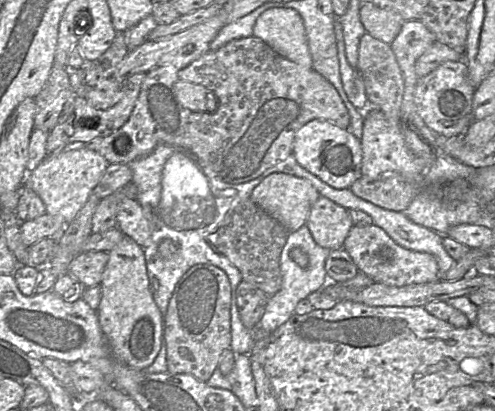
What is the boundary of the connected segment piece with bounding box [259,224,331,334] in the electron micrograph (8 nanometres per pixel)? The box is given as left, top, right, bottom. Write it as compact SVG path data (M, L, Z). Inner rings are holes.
M306 224L288 235L280 255L281 288L276 294L268 298L265 312L259 321L259 325L265 332L271 334L294 314L296 305L301 300L307 299L309 294L322 290L328 284L325 261L330 252L330 249L323 248L314 241ZM293 248L300 248L308 255L307 267L301 268L290 258L289 252Z

